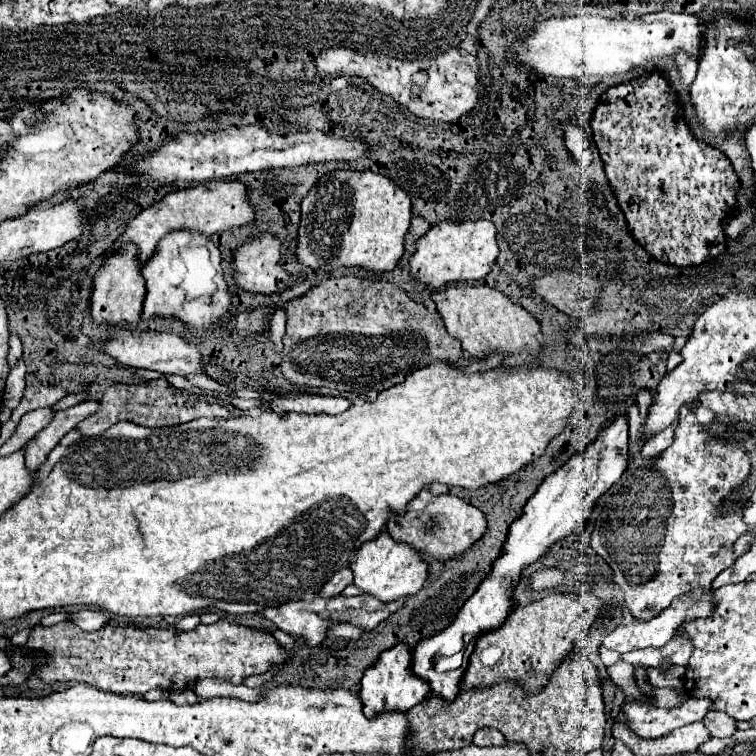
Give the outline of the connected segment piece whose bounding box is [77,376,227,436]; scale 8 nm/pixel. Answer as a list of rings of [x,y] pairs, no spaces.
[[[161,376],[159,380],[147,382],[147,384],[113,384],[105,390],[103,398],[101,398],[101,406],[99,412],[85,418],[85,422],[81,422],[77,428],[83,432],[83,436],[97,436],[103,434],[109,426],[121,422],[121,420],[129,420],[141,426],[149,426],[149,428],[159,428],[159,426],[173,426],[173,424],[183,424],[195,418],[215,418],[215,416],[227,416],[227,408],[223,408],[217,402],[205,402],[203,398],[197,396],[183,396],[177,394],[175,388],[167,382],[165,376]]]

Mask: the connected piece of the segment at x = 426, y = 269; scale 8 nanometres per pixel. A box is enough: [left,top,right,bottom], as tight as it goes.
[411,220,499,288]

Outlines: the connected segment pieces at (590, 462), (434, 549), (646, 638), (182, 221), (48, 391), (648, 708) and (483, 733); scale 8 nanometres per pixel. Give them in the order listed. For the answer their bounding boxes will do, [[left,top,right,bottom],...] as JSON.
[[411,418,629,702],[387,490,485,558],[603,588,715,652],[115,180,253,262],[13,386,67,418],[623,696,711,740],[473,728,507,746]]

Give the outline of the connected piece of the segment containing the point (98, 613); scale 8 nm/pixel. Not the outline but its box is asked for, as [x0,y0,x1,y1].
[73,608,109,632]

